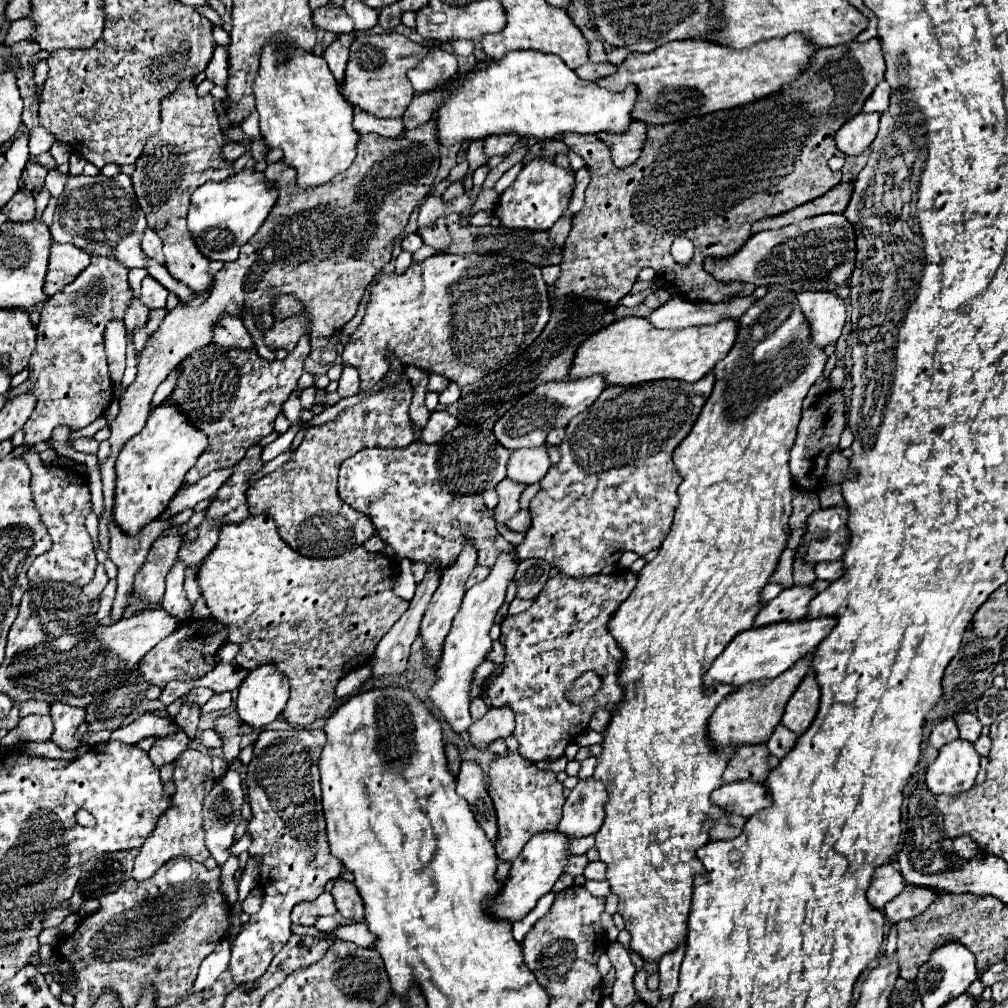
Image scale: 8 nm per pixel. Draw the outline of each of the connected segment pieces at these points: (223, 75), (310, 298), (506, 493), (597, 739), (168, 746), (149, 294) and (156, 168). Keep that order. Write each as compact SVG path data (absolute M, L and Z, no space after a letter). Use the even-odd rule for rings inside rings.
M217 44L209 62L211 64L205 68L207 80L211 80L217 86L225 86L225 80L227 80L227 52L225 52L225 46Z
M431 118L421 128L405 130L397 138L383 138L379 134L361 136L355 162L341 172L341 176L335 176L321 188L297 188L293 184L293 168L285 168L281 162L267 166L265 180L277 188L279 196L259 232L241 246L237 260L225 262L221 272L215 274L215 286L201 306L175 306L161 326L149 336L145 348L137 356L137 378L119 400L121 410L115 422L107 422L102 415L89 426L70 433L68 441L73 441L80 437L92 438L103 426L111 428L111 452L99 464L99 472L109 526L107 556L119 568L117 596L109 612L113 624L121 620L123 610L127 608L133 578L141 570L151 544L165 528L184 524L193 514L193 508L188 508L167 520L153 520L135 536L123 532L113 520L115 458L119 448L123 448L123 444L145 426L157 386L181 360L213 342L213 324L225 314L243 318L243 312L251 312L257 330L261 330L263 340L271 350L283 348L291 352L301 336L313 340L339 332L355 316L369 284L375 282L375 276L391 260L393 240L407 226L413 208L429 194L439 168L439 146L437 120ZM283 294L291 294L301 302L303 312L307 314L307 324L273 320L273 326L265 328L261 324L261 314L271 312L275 300Z
M501 480L497 484L499 504L495 508L495 522L509 522L519 512L519 496L525 490L523 484L513 484L513 480Z
M587 730L581 736L577 736L577 744L579 746L593 746L593 744L601 744L601 742L603 742L603 736L593 732L593 730Z
M179 732L179 734L171 734L171 736L161 736L161 738L155 738L151 750L149 750L149 758L153 764L157 764L159 768L167 762L173 762L183 750L189 748L193 740L187 738L185 732Z
M145 276L145 280L143 280L143 284L141 284L141 302L147 306L147 308L151 308L151 310L155 310L155 308L165 308L165 300L167 300L167 290L157 282L157 280L153 280L151 276Z
M183 82L163 100L161 120L161 130L145 144L145 152L137 160L131 180L139 204L145 208L149 228L153 228L163 240L165 266L169 274L197 296L203 296L211 290L213 276L209 274L209 260L201 256L189 236L185 218L193 188L205 184L207 180L223 180L231 174L229 162L223 162L219 156L223 134L217 122L213 96L209 94L205 98L197 98L195 86L191 82Z

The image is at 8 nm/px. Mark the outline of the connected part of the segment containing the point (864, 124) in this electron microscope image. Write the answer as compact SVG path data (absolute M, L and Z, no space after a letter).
M859 112L849 122L845 122L835 134L837 148L841 152L845 152L847 156L861 154L877 136L879 116L881 114L877 114L877 112L871 112L871 114Z

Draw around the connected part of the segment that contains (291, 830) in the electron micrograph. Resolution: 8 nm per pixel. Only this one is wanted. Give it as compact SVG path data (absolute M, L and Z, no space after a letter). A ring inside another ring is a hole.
M261 730L253 742L253 758L247 766L247 790L253 818L247 832L253 838L249 856L261 856L261 874L259 886L263 888L263 906L257 914L243 924L239 936L231 944L231 962L227 972L237 984L257 980L273 960L273 956L285 946L291 932L289 914L293 906L301 900L315 900L325 884L331 878L337 878L343 870L341 860L331 856L327 836L325 836L325 818L321 810L321 788L319 788L319 756L327 742L323 730Z

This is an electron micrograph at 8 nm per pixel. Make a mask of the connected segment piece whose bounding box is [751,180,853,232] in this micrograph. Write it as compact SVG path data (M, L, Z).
M853 180L851 182L839 182L837 186L833 186L829 192L825 192L823 196L815 198L813 202L807 202L799 208L793 208L785 214L779 214L777 218L765 218L765 220L757 220L753 224L753 232L761 232L761 230L777 230L783 228L787 224L795 224L803 218L811 218L817 214L827 214L827 212L843 212L851 200L853 194Z

